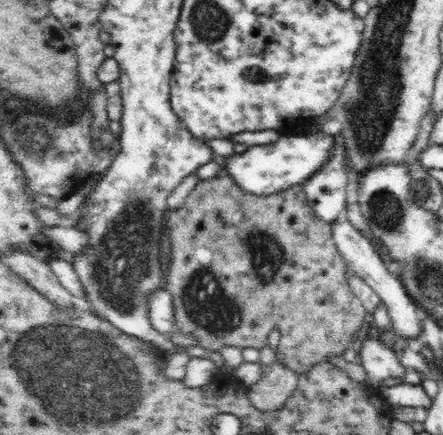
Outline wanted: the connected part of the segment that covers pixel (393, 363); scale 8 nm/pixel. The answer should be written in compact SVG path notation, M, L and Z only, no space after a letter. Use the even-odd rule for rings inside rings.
M372 337L362 343L360 363L375 386L388 378L404 379L406 376L406 368L400 363L399 354Z

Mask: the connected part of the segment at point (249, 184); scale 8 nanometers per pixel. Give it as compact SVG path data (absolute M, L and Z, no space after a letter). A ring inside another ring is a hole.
M323 131L304 135L284 134L275 143L250 146L243 154L230 154L225 158L227 166L222 168L221 174L230 176L244 191L258 196L270 196L308 181L328 162L332 148L334 135Z

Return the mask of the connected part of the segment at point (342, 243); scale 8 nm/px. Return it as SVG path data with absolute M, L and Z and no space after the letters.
M332 220L329 223L332 229L332 238L337 246L338 252L347 264L349 270L353 270L356 277L365 280L365 283L375 290L375 293L380 297L381 302L387 308L390 322L394 327L394 334L404 336L407 340L416 340L423 330L422 314L416 305L416 302L408 296L404 285L398 276L390 273L386 269L385 260L376 252L376 247L370 243L360 231L358 231L350 221L347 220Z

